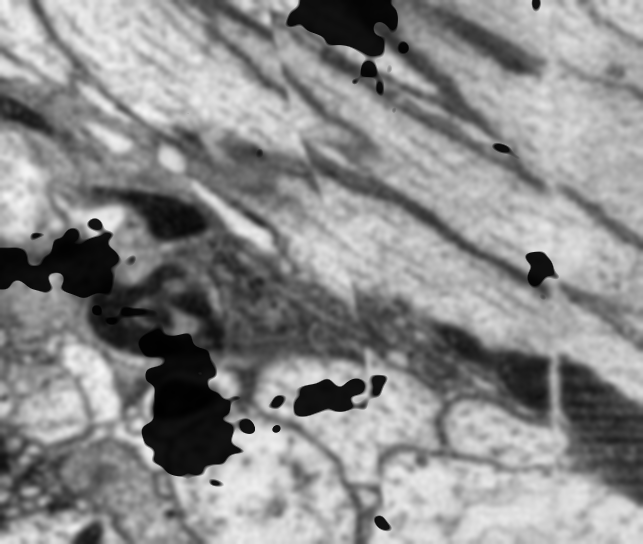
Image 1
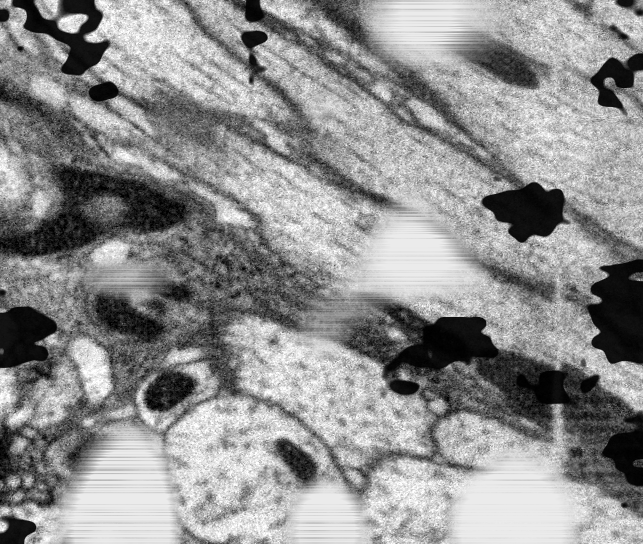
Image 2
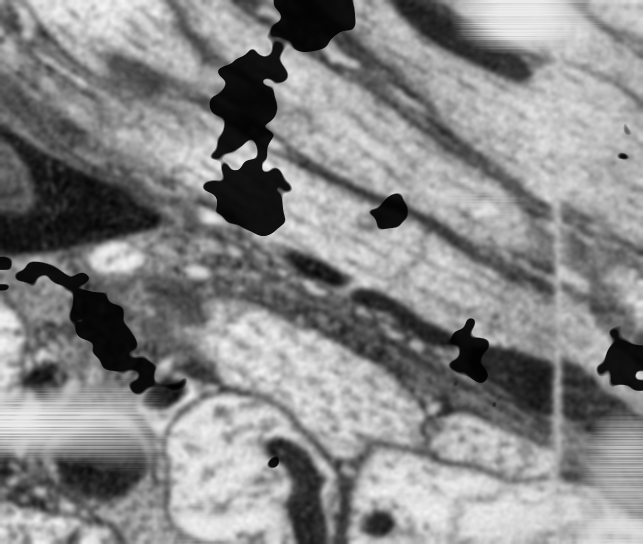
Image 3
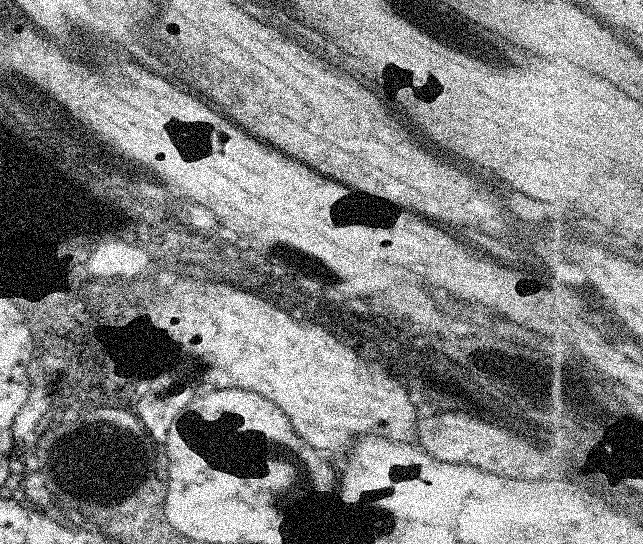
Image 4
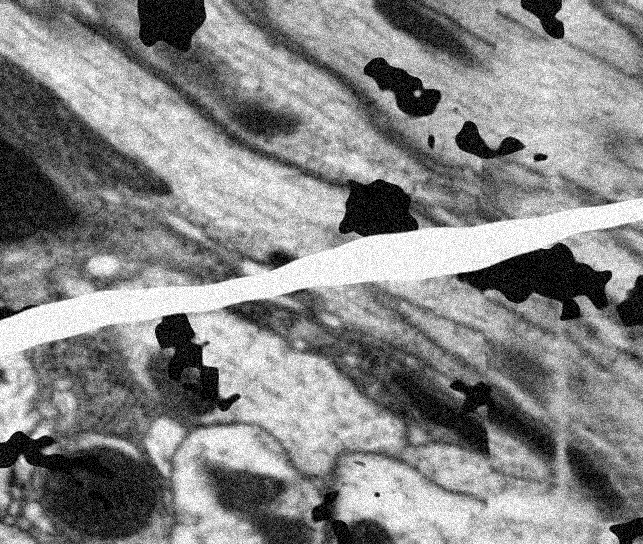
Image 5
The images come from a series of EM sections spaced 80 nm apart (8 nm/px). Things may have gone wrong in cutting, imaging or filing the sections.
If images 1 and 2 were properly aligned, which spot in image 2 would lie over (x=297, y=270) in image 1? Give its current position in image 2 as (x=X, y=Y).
(x=294, y=257)

